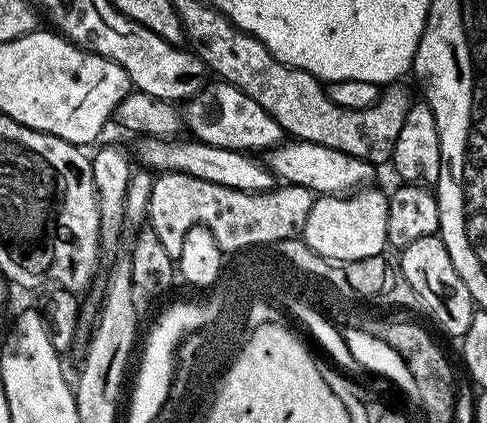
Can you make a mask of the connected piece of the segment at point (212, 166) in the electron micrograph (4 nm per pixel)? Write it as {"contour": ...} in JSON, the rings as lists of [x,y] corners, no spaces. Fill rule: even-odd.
{"contour":[[[144,137],[137,143],[139,166],[145,167],[155,174],[187,173],[201,181],[219,185],[225,189],[235,189],[245,193],[264,193],[275,188],[276,178],[257,156],[238,153],[234,149],[212,147],[197,139],[167,139],[165,137]]]}

